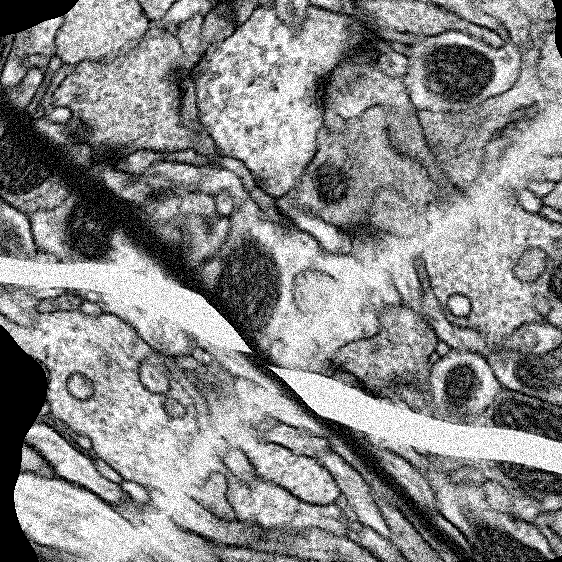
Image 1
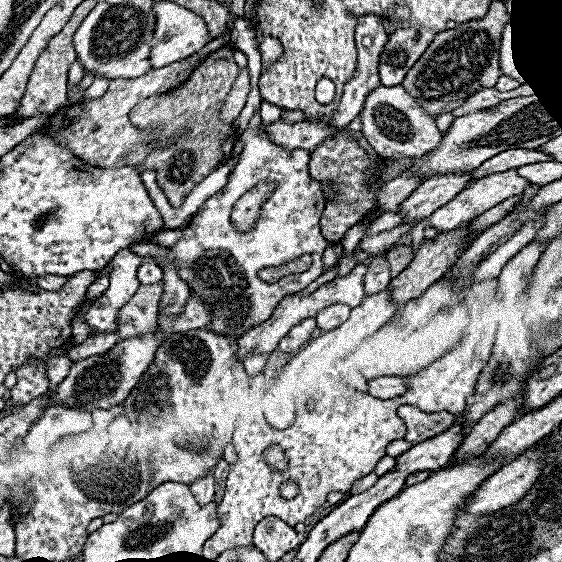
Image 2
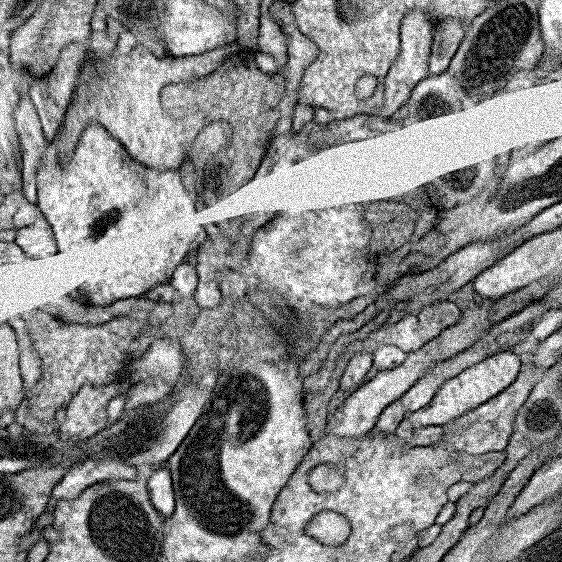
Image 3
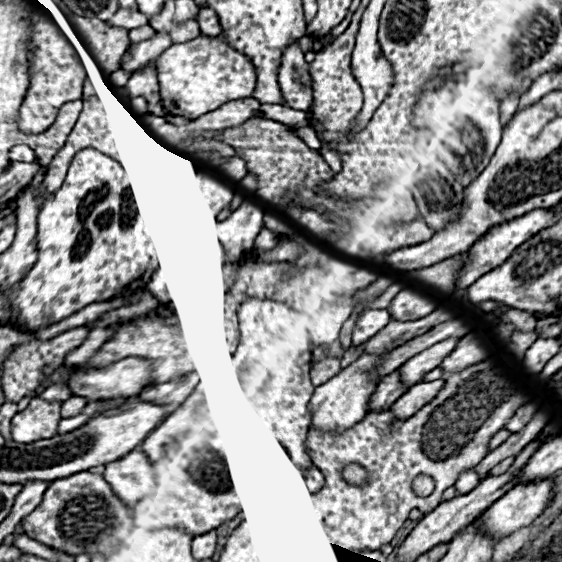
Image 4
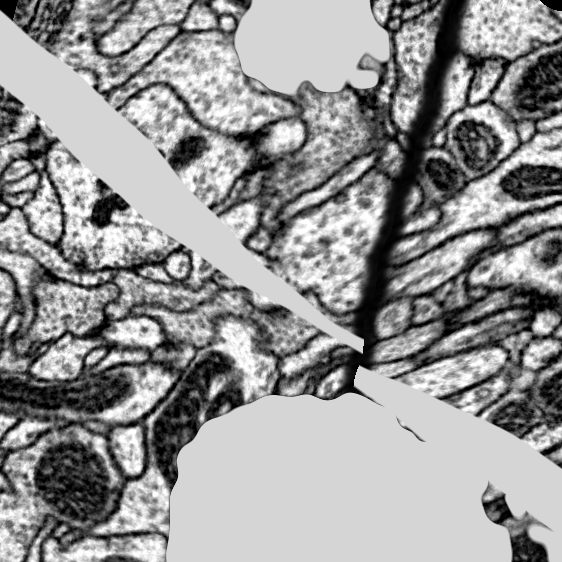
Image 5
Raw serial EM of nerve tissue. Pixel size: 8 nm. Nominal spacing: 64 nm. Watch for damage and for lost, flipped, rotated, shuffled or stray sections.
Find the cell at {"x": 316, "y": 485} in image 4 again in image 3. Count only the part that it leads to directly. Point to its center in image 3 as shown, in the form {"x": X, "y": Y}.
{"x": 274, "y": 536}

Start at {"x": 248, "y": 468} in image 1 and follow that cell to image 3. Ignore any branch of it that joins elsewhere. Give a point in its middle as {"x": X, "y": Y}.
{"x": 426, "y": 436}

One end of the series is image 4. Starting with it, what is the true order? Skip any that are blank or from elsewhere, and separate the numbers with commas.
4, 5, 3, 2, 1

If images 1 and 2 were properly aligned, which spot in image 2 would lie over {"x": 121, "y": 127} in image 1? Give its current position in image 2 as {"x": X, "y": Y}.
{"x": 41, "y": 334}

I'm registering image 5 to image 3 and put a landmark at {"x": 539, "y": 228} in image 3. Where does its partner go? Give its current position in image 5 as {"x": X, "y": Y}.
{"x": 554, "y": 224}

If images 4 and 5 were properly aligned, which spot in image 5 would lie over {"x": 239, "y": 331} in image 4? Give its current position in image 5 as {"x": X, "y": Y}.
{"x": 208, "y": 328}

